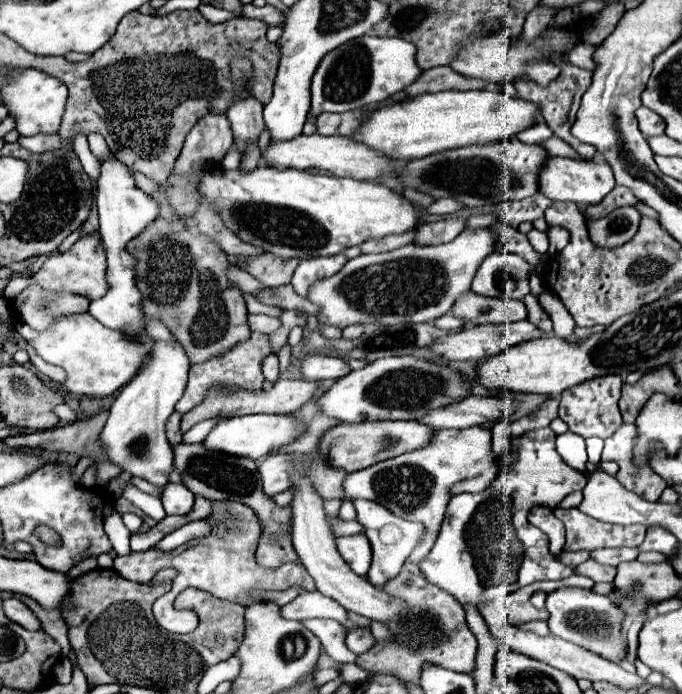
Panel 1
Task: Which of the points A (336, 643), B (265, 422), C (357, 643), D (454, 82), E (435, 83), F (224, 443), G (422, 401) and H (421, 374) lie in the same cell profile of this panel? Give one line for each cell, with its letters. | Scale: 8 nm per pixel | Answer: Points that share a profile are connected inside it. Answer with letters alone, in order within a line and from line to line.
A
B F
C
D E
G H

